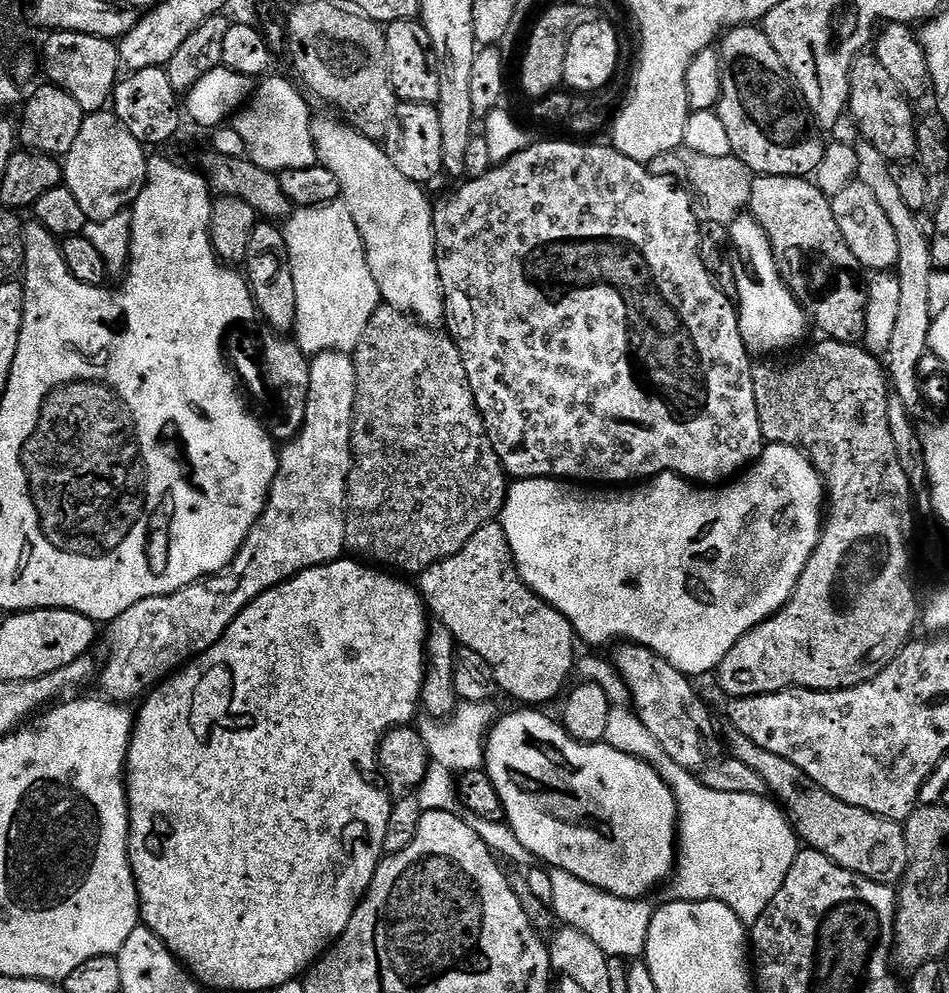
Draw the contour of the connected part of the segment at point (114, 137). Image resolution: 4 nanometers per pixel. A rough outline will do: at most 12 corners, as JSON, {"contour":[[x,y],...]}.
{"contour":[[115,111],[87,113],[63,187],[88,221],[131,209],[145,145]]}

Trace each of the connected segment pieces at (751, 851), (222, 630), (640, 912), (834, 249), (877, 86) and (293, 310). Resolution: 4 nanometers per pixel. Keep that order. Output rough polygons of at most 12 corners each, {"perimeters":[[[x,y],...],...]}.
{"perimeters":[[[615,707],[603,743],[676,799],[677,900],[746,926],[774,902],[796,829],[764,796],[722,794]],[[311,361],[232,567],[107,625],[107,699],[201,656],[254,598],[345,555],[356,362]],[[551,869],[561,925],[610,958],[643,957],[653,905]],[[756,176],[748,208],[819,335],[863,341],[868,297],[831,199]],[[875,54],[856,59],[848,112],[889,162],[917,155],[918,122]],[[257,223],[242,268],[259,319],[296,327],[286,238]]]}

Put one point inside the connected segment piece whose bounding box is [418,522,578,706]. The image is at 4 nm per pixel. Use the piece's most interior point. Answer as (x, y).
(477, 594)

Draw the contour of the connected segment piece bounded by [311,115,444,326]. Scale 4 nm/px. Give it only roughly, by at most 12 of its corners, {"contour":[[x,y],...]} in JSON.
{"contour":[[318,115],[381,301],[444,320],[434,204],[377,141]]}

